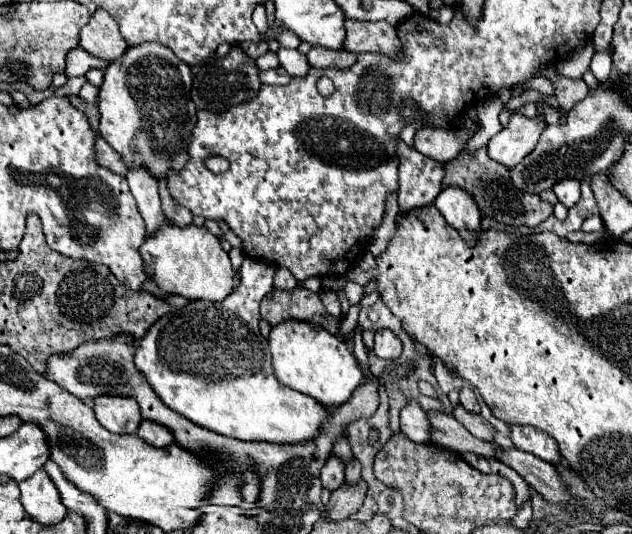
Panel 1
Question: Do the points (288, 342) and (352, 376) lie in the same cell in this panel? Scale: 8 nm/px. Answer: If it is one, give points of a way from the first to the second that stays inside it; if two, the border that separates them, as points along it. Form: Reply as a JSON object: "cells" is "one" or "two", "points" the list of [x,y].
{"cells":"one","points":[[340,366]]}

